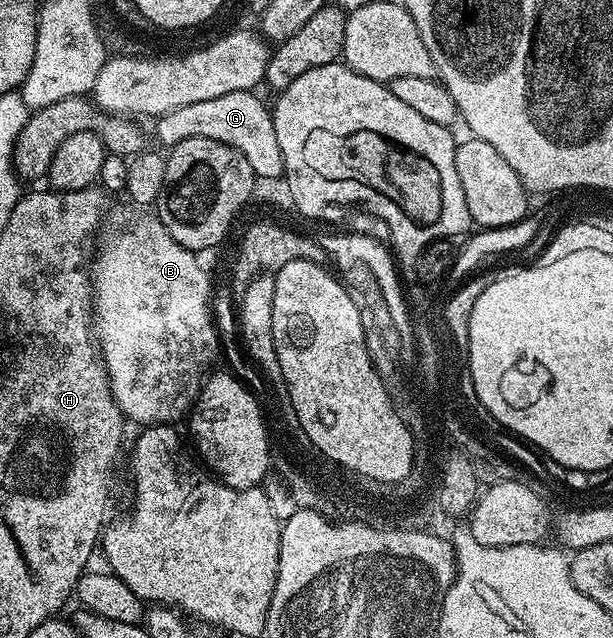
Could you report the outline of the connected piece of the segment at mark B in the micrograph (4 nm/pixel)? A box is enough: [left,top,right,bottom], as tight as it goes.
[92,217,220,427]

